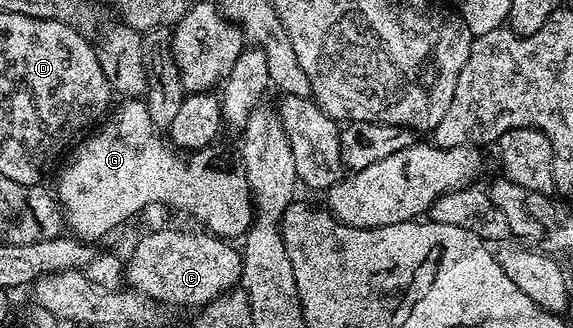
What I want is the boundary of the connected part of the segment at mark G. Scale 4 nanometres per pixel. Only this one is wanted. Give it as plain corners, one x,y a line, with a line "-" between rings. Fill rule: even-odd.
129,97
122,103
125,104
114,106
104,122
72,148
69,164
57,179
55,194
66,228
82,241
94,241
139,214
148,203
162,203
177,211
190,211
206,232
226,241
244,236
255,214
244,171
235,167
233,171
212,146
192,154
182,153
156,135
140,98

